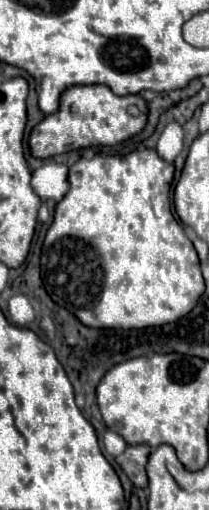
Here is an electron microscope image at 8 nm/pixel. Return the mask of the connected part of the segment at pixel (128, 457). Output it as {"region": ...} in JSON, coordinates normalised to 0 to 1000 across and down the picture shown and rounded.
{"region":[[[617,873],[598,880],[598,888],[560,892],[550,904],[569,908],[569,916],[598,924],[598,931],[617,935],[617,943],[646,955],[703,955],[703,931],[694,931],[694,908],[703,896],[722,888],[713,873]]]}

